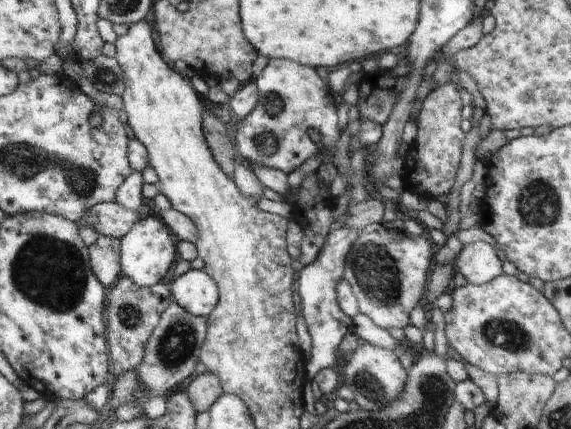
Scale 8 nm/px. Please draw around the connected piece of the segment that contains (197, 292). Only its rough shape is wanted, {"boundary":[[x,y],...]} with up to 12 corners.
{"boundary":[[190,269],[171,282],[174,300],[210,316],[220,300],[216,280]]}

